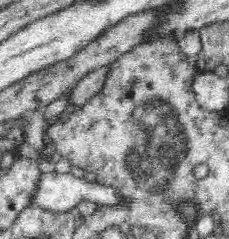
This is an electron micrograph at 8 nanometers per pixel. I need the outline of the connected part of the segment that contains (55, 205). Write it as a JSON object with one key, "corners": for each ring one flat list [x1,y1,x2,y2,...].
{"corners":[[48,170,37,174,28,202,43,210,68,212,75,211,77,204,84,199,115,203,117,198,112,187,87,182,76,172,60,174]]}

